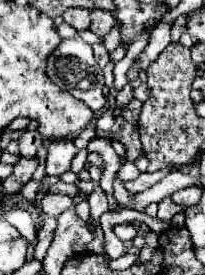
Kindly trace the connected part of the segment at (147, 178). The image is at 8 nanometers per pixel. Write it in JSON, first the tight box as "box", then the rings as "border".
{"box":[125,169,173,193],"border":[[[161,169],[161,171],[155,171],[155,173],[141,173],[135,181],[127,181],[125,183],[125,189],[129,191],[129,193],[141,193],[141,191],[145,191],[145,189],[149,189],[151,185],[155,185],[157,181],[161,181],[163,177],[167,177],[169,173],[171,173],[173,169]]]}

